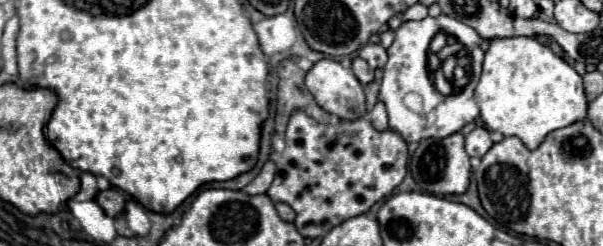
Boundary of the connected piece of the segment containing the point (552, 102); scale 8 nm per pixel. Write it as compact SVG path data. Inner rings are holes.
M535 37L493 39L483 61L483 73L475 89L481 119L489 131L519 137L529 149L537 149L547 133L587 117L583 77Z

